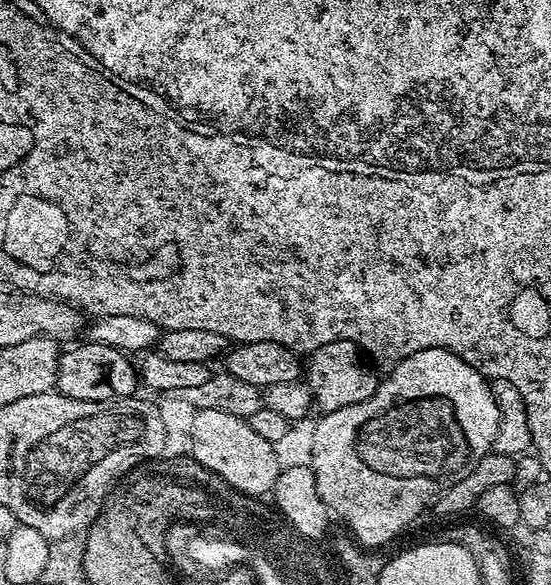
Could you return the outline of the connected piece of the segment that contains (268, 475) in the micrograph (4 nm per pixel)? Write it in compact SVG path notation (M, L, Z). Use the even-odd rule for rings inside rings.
M198 410L192 415L193 423L189 426L189 438L193 441L192 457L196 458L199 464L203 464L213 475L222 478L228 486L241 494L250 496L268 495L273 489L275 480L283 469L283 462L277 459L274 443L262 440L257 435L255 428L251 428L248 421L235 416L227 416L227 412L215 412L214 410Z

